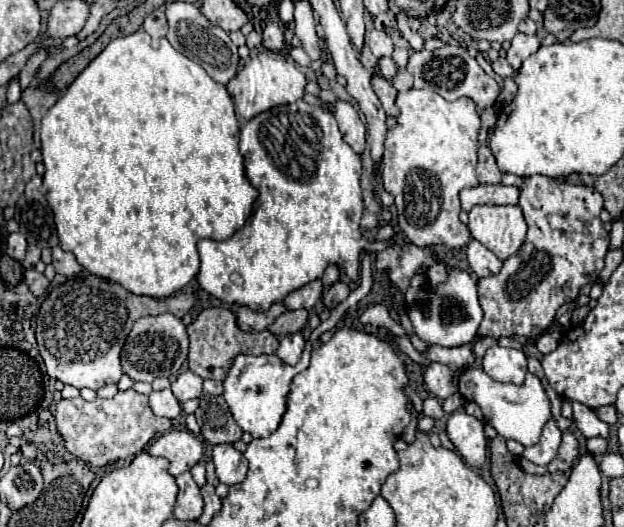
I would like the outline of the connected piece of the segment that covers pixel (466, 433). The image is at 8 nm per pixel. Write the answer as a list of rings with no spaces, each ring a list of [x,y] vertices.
[[[455,411],[447,421],[447,435],[471,467],[481,467],[486,461],[487,438],[483,421],[465,411]]]

